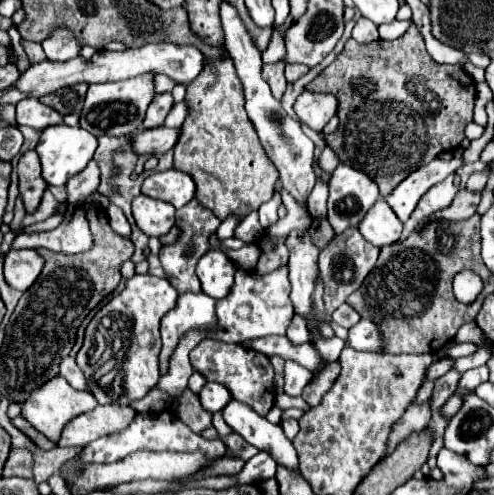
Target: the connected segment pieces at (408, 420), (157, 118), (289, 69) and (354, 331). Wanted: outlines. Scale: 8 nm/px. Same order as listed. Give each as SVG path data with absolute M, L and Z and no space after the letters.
M429 400L423 404L411 404L407 408L407 414L403 414L403 418L395 424L395 432L391 434L391 442L389 442L389 452L395 450L395 446L407 438L413 430L423 430L431 420L431 406Z
M165 92L165 94L157 94L147 110L147 116L145 116L145 122L143 126L145 128L157 128L157 126L163 126L165 122L165 116L169 114L169 110L173 108L173 96L171 92Z
M287 64L285 66L285 78L287 78L287 82L295 82L295 80L299 80L303 74L307 74L309 70L307 70L307 66L303 66L303 64Z
M359 320L353 328L349 328L347 342L355 350L377 352L379 350L379 330L375 330L375 322Z

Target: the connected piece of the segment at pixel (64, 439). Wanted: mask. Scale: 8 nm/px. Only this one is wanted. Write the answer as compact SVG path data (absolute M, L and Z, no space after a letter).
M99 404L95 410L85 412L73 418L61 434L59 446L87 446L89 442L121 432L135 418L135 410L131 406L115 406L115 404Z

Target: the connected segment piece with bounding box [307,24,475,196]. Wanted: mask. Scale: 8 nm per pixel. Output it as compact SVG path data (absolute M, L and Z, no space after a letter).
M411 24L409 30L407 30L401 38L391 40L391 42L387 42L387 40L375 40L375 42L371 42L371 44L359 44L359 42L355 42L355 40L351 38L351 40L345 44L343 52L335 58L335 62L333 62L327 70L323 70L323 72L307 86L307 90L311 90L311 92L331 92L331 94L337 96L337 100L339 100L339 128L337 128L337 132L325 136L325 142L337 152L337 156L341 158L343 164L347 164L347 166L351 166L351 168L355 168L355 170L361 170L361 172L365 172L371 180L375 180L377 186L379 186L379 190L381 190L381 196L387 196L403 178L407 178L407 174L411 174L411 170L417 170L417 168L419 168L419 162L421 162L421 166L425 166L427 162L431 162L433 158L437 158L441 152L457 150L457 148L461 146L463 138L465 138L465 134L463 134L465 126L473 120L473 107L475 106L475 80L473 80L473 78L463 70L463 66L459 66L459 64L437 64L437 62L427 54L423 36L421 36L421 32L417 30L415 24Z

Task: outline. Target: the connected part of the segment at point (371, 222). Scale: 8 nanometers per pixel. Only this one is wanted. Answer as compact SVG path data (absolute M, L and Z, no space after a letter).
M377 200L359 222L361 236L379 248L385 244L395 244L401 238L401 230L403 224L399 218L395 218L395 212L383 200Z

